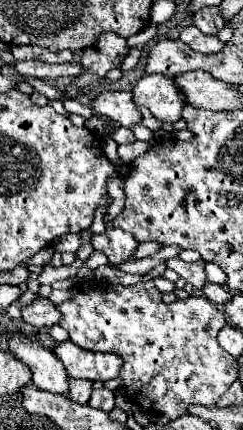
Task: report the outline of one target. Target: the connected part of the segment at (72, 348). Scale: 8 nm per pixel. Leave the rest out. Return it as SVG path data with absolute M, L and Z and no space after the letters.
M73 341L59 343L53 353L61 359L69 377L89 379L89 381L109 381L119 377L123 361L117 353L97 353L81 349Z

